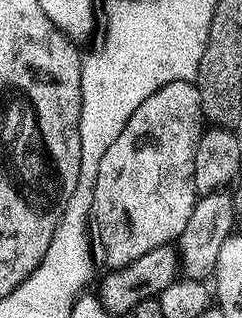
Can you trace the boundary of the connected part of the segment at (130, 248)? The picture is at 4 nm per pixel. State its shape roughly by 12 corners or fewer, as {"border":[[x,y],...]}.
{"border":[[173,81],[101,157],[90,218],[108,268],[195,214],[205,120]]}

